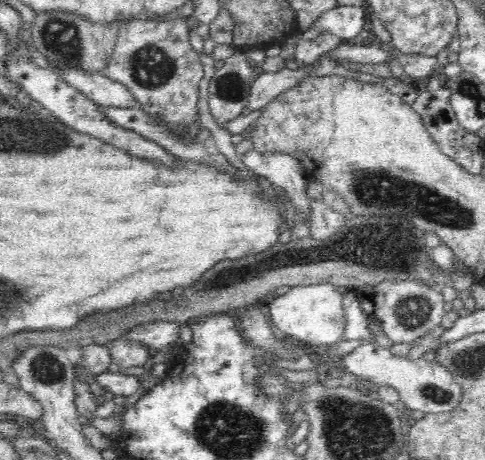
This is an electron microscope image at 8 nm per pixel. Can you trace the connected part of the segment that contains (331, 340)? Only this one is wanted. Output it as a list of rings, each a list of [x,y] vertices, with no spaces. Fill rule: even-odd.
[[[315,284],[313,286],[291,287],[284,295],[279,295],[270,303],[270,317],[274,324],[281,332],[288,336],[299,339],[309,344],[317,344],[319,346],[333,346],[344,339],[344,334],[348,325],[344,296],[337,290],[337,287],[331,284]]]

